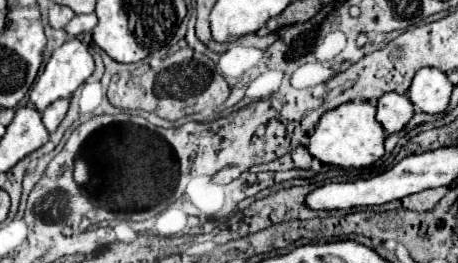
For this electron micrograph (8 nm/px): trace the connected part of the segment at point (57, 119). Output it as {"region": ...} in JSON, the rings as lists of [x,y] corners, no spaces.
{"region":[[[59,98],[59,100],[55,100],[51,106],[47,106],[47,110],[43,112],[43,124],[45,124],[45,128],[47,128],[49,132],[53,132],[53,130],[61,124],[61,120],[63,120],[65,114],[67,114],[69,104],[71,104],[69,98]]]}

